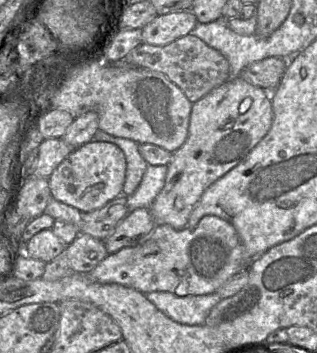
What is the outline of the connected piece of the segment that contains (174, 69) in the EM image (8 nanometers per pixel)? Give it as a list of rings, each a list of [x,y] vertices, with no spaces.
[[[191,33],[164,46],[141,43],[131,50],[123,61],[131,66],[164,74],[182,90],[191,103],[198,101],[230,79],[228,60],[219,51],[208,46],[203,40]]]

